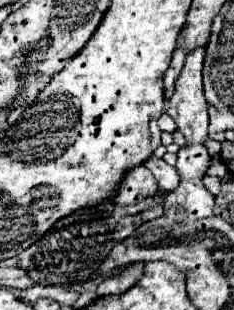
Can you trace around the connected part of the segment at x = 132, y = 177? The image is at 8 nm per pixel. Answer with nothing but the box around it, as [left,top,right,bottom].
[110,165,158,205]

